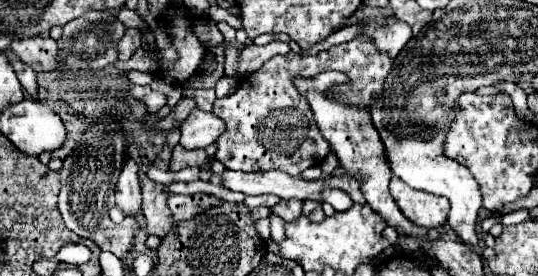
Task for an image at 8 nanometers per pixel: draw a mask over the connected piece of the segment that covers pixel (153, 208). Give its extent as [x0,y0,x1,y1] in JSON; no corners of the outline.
[140,173,176,239]

